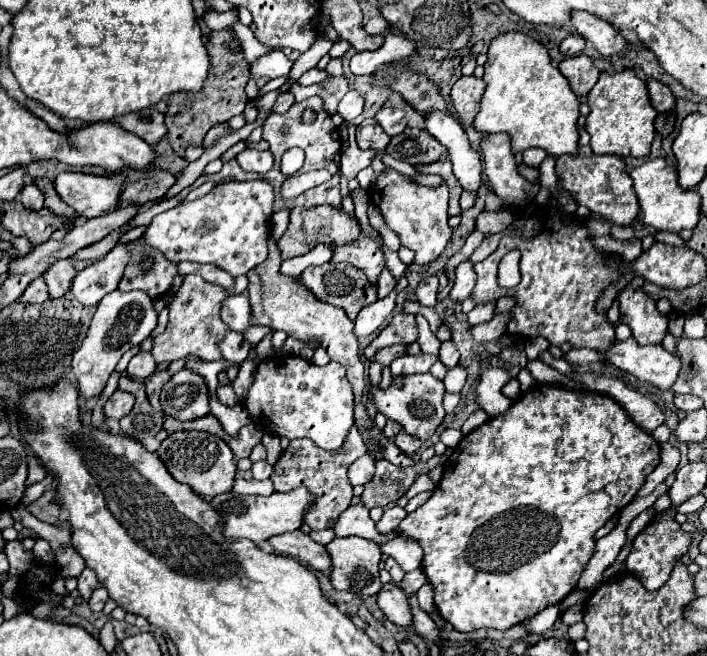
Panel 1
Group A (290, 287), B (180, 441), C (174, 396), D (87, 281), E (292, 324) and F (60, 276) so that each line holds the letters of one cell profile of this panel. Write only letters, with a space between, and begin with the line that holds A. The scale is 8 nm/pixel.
A E
B
C
D
F

